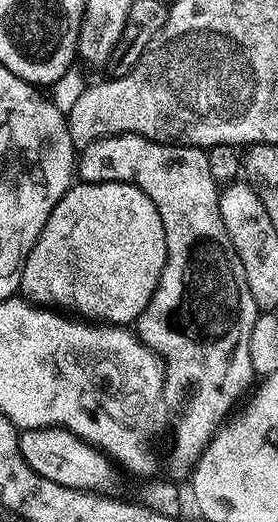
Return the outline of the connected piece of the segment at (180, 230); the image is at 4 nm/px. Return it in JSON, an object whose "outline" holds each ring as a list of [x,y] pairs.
{"outline":[[[121,133],[88,143],[88,147],[77,154],[76,173],[83,182],[119,181],[135,185],[156,203],[156,211],[160,211],[166,236],[166,266],[148,307],[138,316],[136,332],[161,356],[166,366],[166,387],[162,397],[169,416],[170,413],[174,416],[174,465],[189,470],[200,459],[220,426],[247,396],[255,380],[252,359],[248,356],[248,338],[252,335],[252,323],[256,323],[260,312],[256,299],[252,299],[252,291],[248,291],[244,263],[240,263],[240,255],[224,227],[224,219],[220,219],[220,186],[212,179],[212,171],[208,171],[206,149]]]}

